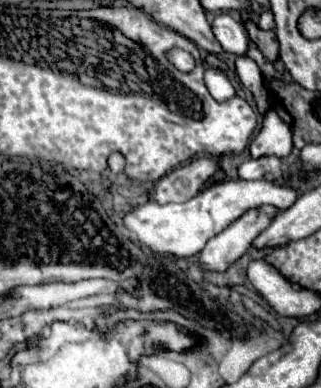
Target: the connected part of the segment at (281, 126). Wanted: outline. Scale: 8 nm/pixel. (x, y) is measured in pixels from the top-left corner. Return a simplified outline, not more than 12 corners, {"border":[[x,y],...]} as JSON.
{"border":[[269,109],[251,157],[289,157],[291,127]]}

